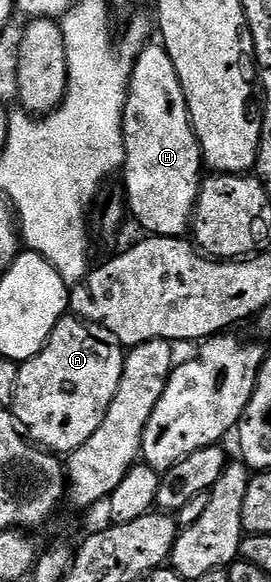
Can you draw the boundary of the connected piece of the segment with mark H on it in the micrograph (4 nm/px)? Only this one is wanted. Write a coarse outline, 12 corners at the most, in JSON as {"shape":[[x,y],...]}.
{"shape":[[161,43],[122,115],[125,203],[143,233],[185,237],[204,161]]}

